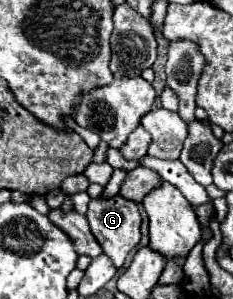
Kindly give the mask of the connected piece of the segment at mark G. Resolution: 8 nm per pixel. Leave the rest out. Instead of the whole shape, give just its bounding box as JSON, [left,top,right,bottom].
[86,195,142,267]

